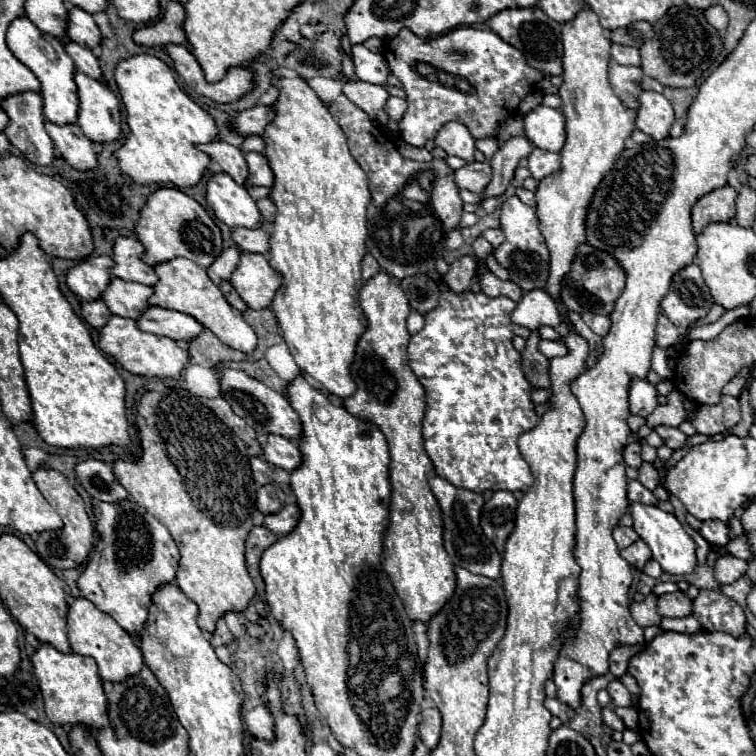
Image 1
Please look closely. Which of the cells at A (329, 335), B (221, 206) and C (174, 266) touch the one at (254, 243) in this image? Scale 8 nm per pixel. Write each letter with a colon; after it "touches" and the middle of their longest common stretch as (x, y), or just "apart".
A: touches (269, 242)
B: touches (247, 228)
C: apart

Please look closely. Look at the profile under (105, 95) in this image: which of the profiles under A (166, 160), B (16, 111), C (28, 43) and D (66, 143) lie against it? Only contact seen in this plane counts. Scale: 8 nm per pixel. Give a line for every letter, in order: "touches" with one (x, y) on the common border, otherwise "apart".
A: touches (122, 105)
B: apart
C: touches (77, 97)
D: touches (84, 133)

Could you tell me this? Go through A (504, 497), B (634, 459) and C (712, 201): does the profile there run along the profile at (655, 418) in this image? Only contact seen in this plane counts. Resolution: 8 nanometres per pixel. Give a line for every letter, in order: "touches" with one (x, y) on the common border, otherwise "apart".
A: apart
B: apart
C: apart

